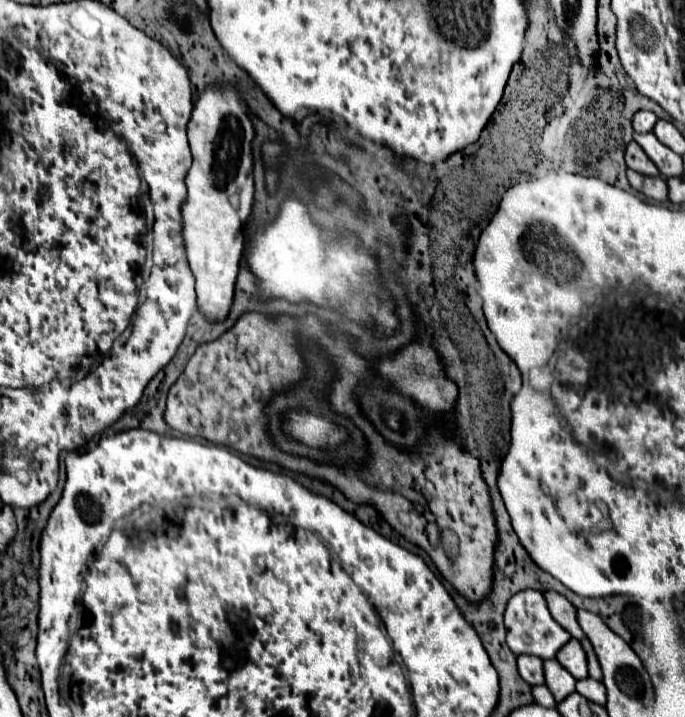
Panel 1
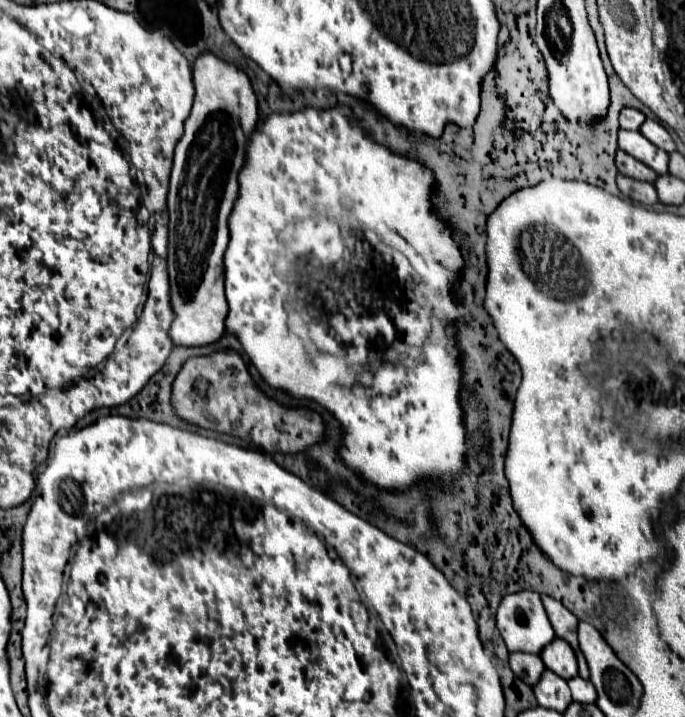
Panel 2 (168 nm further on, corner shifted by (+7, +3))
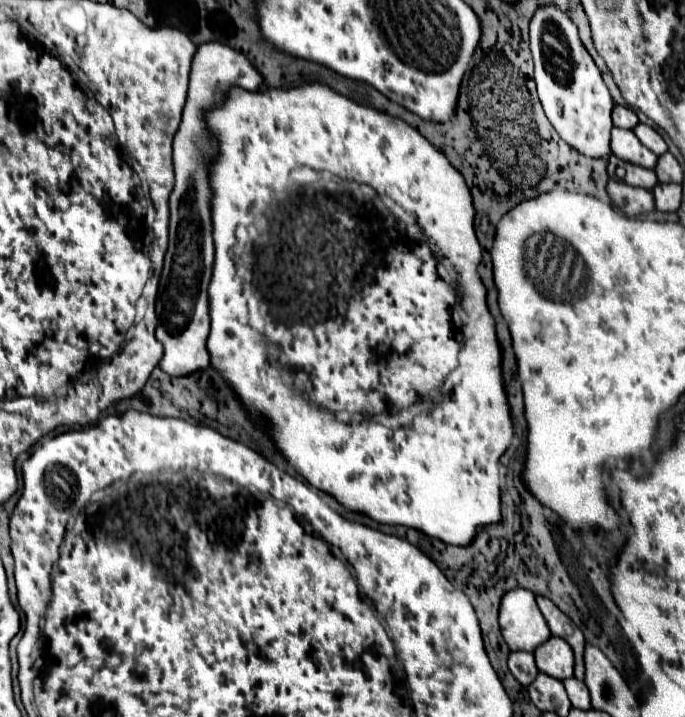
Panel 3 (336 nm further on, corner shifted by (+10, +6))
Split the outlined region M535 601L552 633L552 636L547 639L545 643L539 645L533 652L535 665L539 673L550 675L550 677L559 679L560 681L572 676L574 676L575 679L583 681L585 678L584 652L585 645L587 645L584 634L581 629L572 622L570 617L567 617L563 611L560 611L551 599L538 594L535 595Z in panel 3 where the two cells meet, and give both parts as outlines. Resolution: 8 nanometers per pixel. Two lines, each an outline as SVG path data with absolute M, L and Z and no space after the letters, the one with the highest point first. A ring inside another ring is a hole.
M538 594L535 595L535 601L540 612L542 612L542 616L546 619L552 636L560 637L569 643L575 658L573 676L575 679L583 681L585 678L584 652L585 645L587 645L584 634L572 622L570 617L567 617L563 611L560 611L551 599Z
M551 636L533 652L539 673L563 681L573 676L574 652L564 639Z

